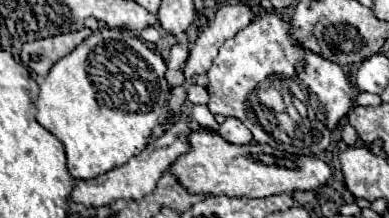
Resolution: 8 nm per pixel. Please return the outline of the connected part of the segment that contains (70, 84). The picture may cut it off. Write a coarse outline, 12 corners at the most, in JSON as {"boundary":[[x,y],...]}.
{"boundary":[[91,34],[39,86],[73,178],[145,150],[169,94],[159,54]]}

